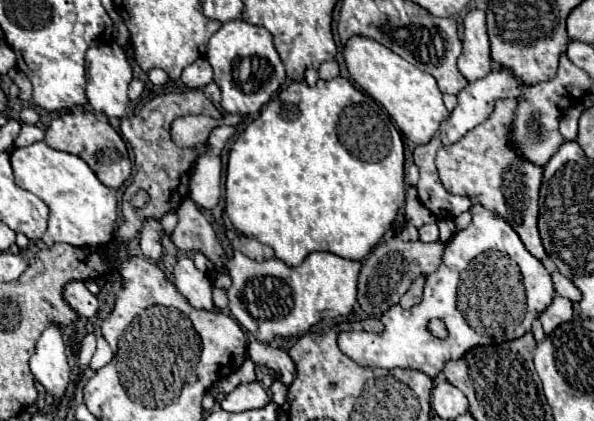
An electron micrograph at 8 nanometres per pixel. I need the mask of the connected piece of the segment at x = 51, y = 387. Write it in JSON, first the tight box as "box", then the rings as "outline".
{"box":[31,323,69,397],"outline":[[[51,323],[39,337],[35,353],[31,357],[31,371],[35,379],[53,397],[63,397],[69,383],[69,363],[65,355],[65,343],[57,323]]]}

